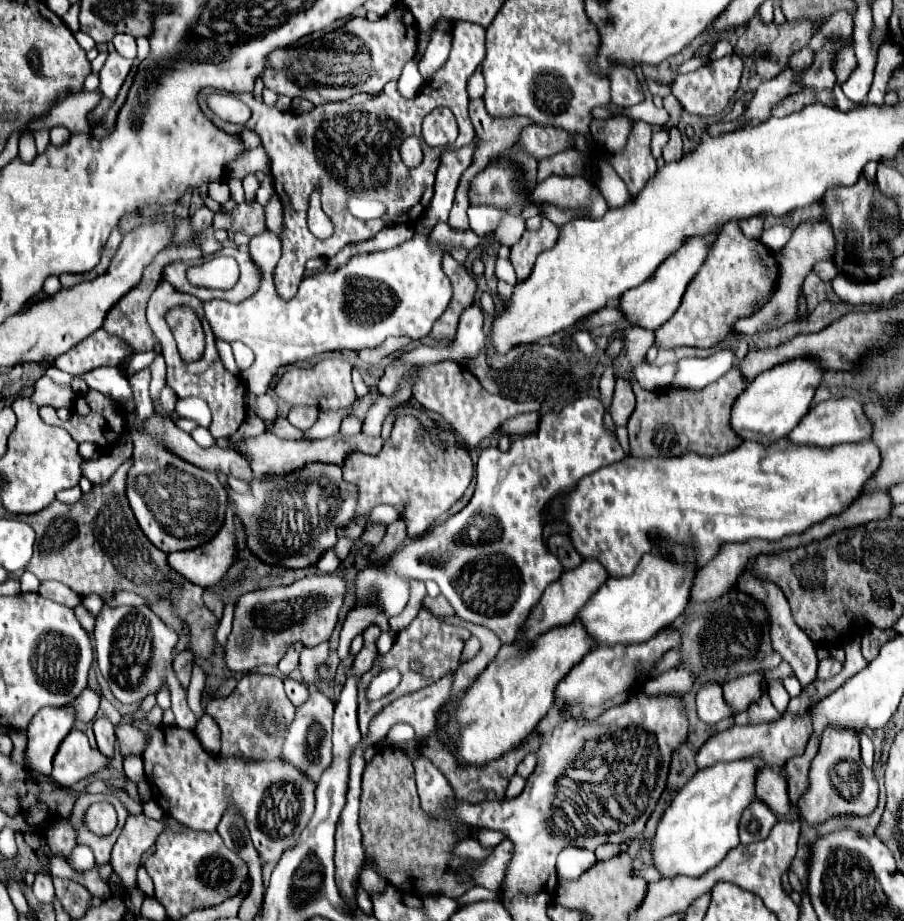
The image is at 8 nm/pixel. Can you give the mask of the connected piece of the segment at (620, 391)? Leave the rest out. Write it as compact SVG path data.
M617 378L613 402L611 402L611 408L609 408L615 426L625 426L627 418L633 410L635 410L635 394L633 394L629 382L625 382L623 378Z

